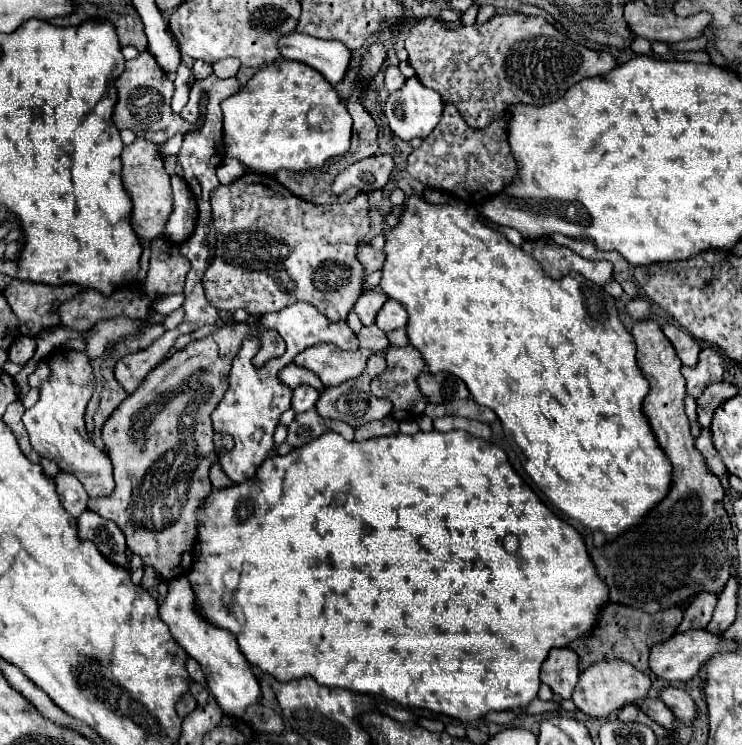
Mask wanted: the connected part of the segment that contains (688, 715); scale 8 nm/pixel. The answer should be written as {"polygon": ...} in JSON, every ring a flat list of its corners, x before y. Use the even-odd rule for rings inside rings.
{"polygon":[[664,687,660,689,660,701,666,703,668,709,672,709,672,713,676,715,678,721,682,723,692,723,694,715,696,715,696,705,692,701,692,697,676,687]]}

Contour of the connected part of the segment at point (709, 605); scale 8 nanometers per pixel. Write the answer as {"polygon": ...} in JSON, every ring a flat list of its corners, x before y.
{"polygon":[[702,591,692,599,688,609,684,611,684,619,678,625,678,631,688,631,688,629,702,629,710,623,712,613,716,607,716,597,708,591]]}

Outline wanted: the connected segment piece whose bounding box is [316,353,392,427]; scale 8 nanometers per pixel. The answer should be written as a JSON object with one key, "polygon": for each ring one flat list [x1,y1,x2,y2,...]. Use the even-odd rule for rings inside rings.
{"polygon":[[382,353,370,355,368,367,364,369,364,373,362,373,360,377,350,379,348,383,342,383,342,385,336,385,336,387,326,387,326,389,322,391,320,399,316,401,316,411,318,411,318,415,324,415,326,419,346,421,346,423,352,425,352,427,360,427,360,425,364,425,364,423,370,423,370,421,388,417,390,411,392,411,392,401,388,401,388,399,378,399,378,397,372,395,372,391,370,391,370,381,372,381,376,375,380,375,384,369,386,369,384,355,382,355]]}

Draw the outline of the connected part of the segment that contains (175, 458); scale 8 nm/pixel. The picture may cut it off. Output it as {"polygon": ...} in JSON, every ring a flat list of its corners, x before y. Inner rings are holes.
{"polygon":[[250,317,246,323,222,325,214,335,192,341,186,349,176,351,172,357,160,363,132,395,120,403,120,407,102,427,106,453,114,465,116,489,106,499,90,499,88,509,102,515,104,519,112,519,124,531,128,549,142,557,144,567,154,567,154,571,164,579,182,577,192,567,192,547,196,541,196,507,200,507,200,501,212,491,208,469,216,461,210,413,224,397,228,389,230,363,256,321,258,317],[156,423,164,423,164,429,160,431]]}

